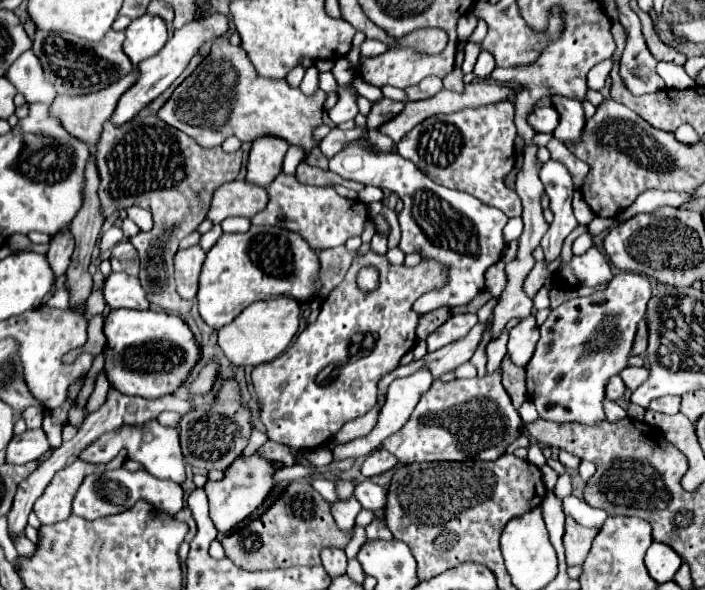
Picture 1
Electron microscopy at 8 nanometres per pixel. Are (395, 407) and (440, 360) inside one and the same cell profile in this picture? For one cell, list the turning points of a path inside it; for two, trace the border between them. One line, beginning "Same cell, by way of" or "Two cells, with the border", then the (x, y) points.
Two cells, with the border (378, 410), (384, 407), (388, 388), (394, 380), (410, 377), (421, 369), (428, 369), (435, 379)

